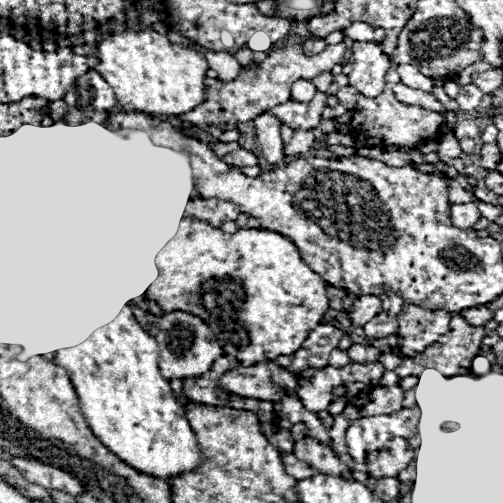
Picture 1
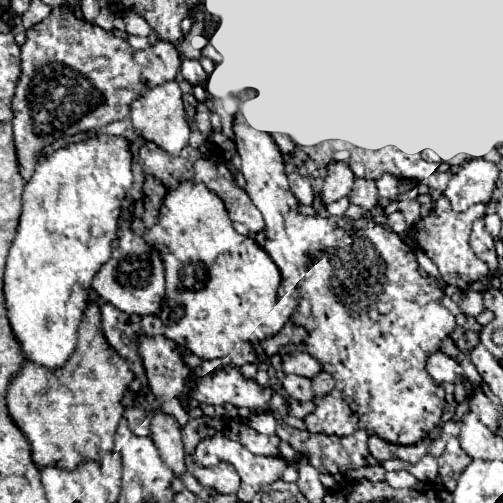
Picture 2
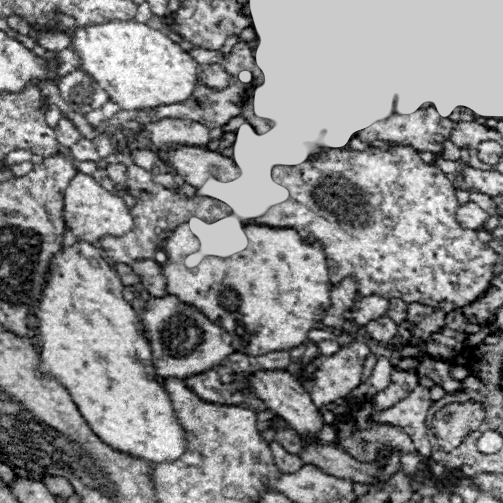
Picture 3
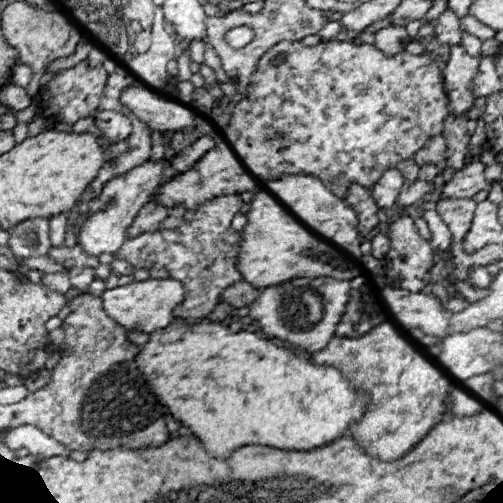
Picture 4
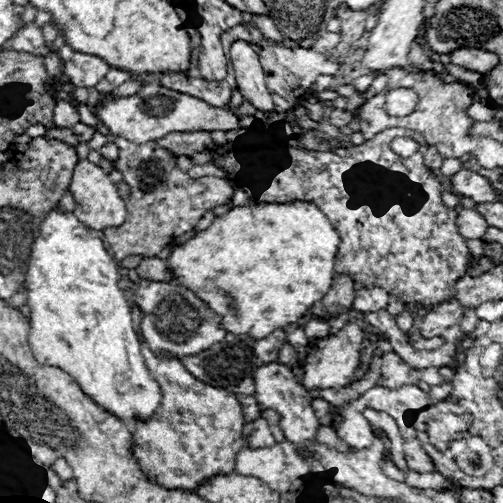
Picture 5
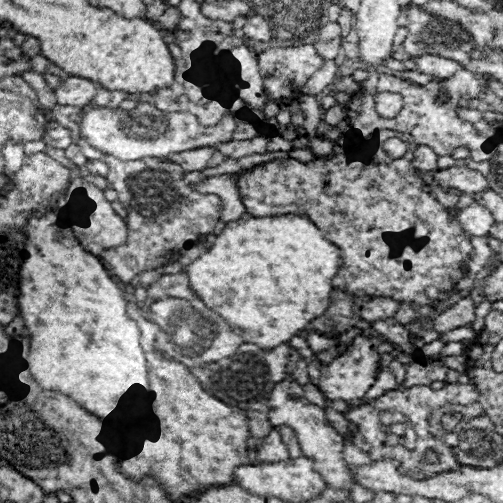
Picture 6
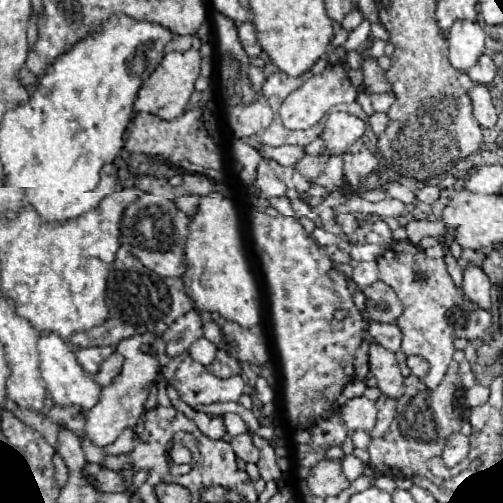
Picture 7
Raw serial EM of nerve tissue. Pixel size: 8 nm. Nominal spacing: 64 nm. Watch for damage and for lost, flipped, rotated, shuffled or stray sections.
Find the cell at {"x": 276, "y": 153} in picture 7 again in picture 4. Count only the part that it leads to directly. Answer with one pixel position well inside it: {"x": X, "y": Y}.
{"x": 112, "y": 212}

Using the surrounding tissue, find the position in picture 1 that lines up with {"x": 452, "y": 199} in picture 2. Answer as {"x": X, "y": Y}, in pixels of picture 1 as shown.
{"x": 362, "y": 86}

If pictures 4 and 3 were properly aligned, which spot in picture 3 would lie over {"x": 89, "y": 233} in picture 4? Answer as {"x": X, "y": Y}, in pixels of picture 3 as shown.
{"x": 121, "y": 132}

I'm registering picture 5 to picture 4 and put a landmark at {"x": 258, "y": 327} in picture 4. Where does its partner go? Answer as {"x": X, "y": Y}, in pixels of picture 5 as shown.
{"x": 133, "y": 299}

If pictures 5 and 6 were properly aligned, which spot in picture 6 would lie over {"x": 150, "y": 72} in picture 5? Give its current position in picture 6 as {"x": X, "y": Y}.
{"x": 142, "y": 97}

